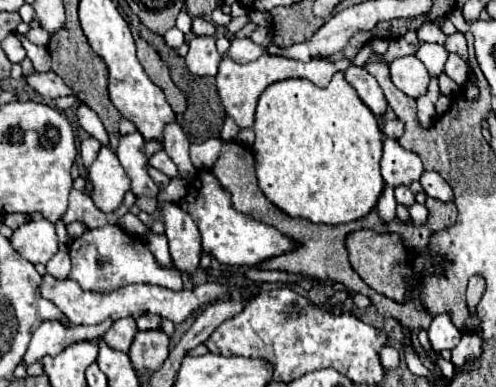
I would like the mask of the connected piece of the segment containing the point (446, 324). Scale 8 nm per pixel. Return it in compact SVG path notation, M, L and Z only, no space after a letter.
M440 313L438 317L432 319L428 327L428 337L432 343L434 351L444 351L444 349L454 349L462 337L462 333L456 329L448 313Z

